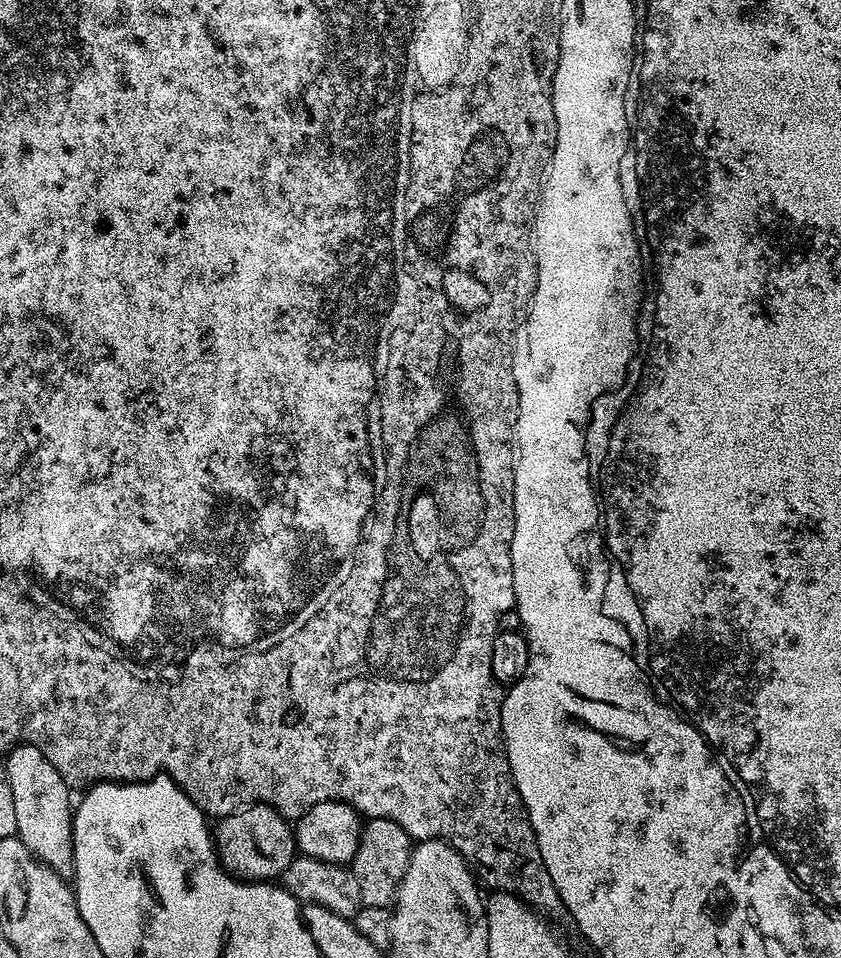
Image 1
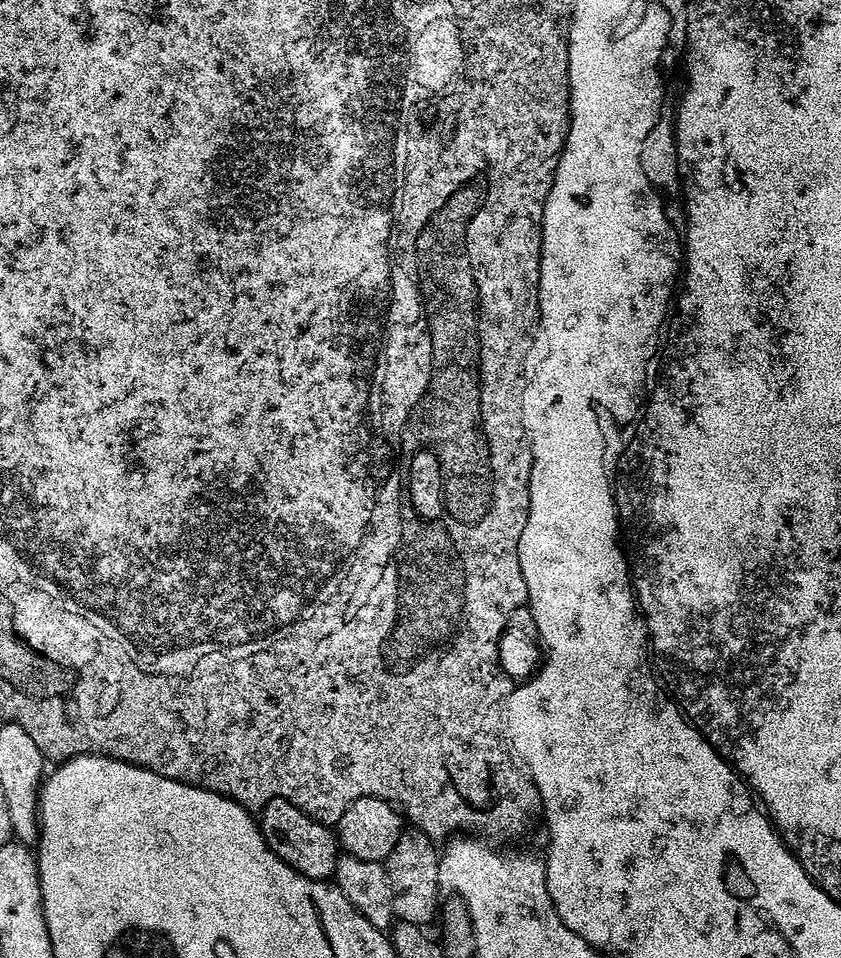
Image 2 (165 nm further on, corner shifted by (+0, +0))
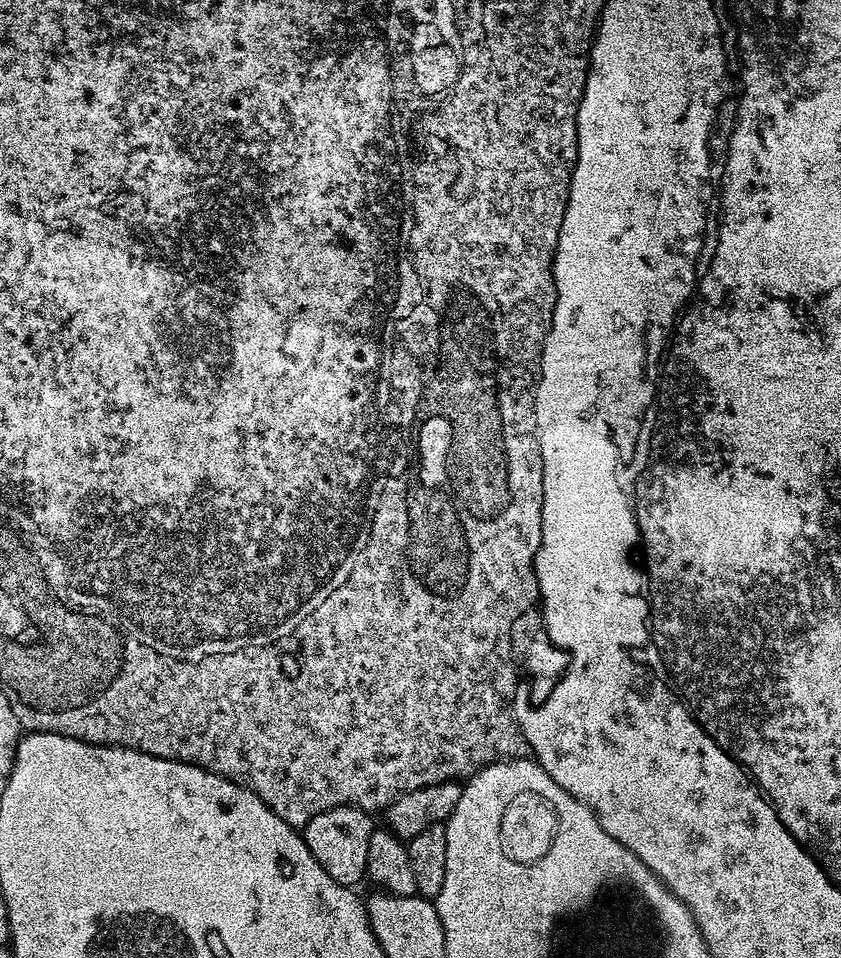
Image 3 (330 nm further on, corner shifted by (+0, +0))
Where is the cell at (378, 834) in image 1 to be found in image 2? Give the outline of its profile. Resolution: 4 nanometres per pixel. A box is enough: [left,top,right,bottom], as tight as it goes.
[383,827,442,926]

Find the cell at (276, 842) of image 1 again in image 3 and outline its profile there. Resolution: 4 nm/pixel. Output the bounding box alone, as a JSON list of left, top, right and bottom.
[302,804,374,886]

